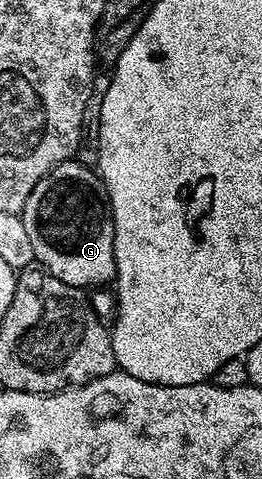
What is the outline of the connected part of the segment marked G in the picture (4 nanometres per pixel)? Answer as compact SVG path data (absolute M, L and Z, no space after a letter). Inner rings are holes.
M74 158L66 160L48 176L41 178L37 186L33 186L21 215L38 267L50 276L80 290L95 290L114 281L115 227L111 221L107 189L103 187L100 173L95 168L87 168Z

